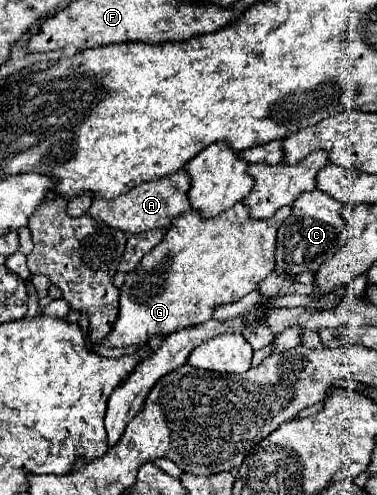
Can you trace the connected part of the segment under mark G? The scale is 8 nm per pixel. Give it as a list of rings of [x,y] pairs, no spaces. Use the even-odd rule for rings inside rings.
[[[239,201],[231,209],[223,211],[217,217],[201,217],[197,211],[179,215],[173,221],[163,241],[141,259],[139,267],[127,273],[127,279],[121,287],[119,297],[119,317],[113,323],[113,331],[105,337],[105,345],[111,347],[129,347],[129,345],[147,345],[147,339],[155,333],[175,333],[185,327],[193,327],[211,317],[211,309],[221,303],[231,303],[243,295],[255,291],[259,283],[275,269],[275,245],[277,229],[291,213],[291,205],[281,207],[277,215],[269,219],[251,219],[249,207]]]

